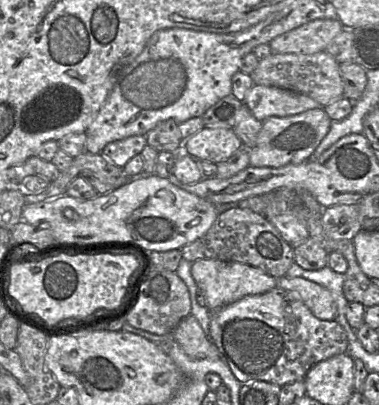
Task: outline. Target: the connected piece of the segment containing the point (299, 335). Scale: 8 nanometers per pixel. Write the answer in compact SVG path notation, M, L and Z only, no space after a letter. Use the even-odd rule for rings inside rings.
M275 287L259 295L248 295L240 300L210 312L210 339L236 379L241 383L265 381L280 387L303 380L318 362L346 353L348 338L345 330L335 320L316 318L297 292Z

